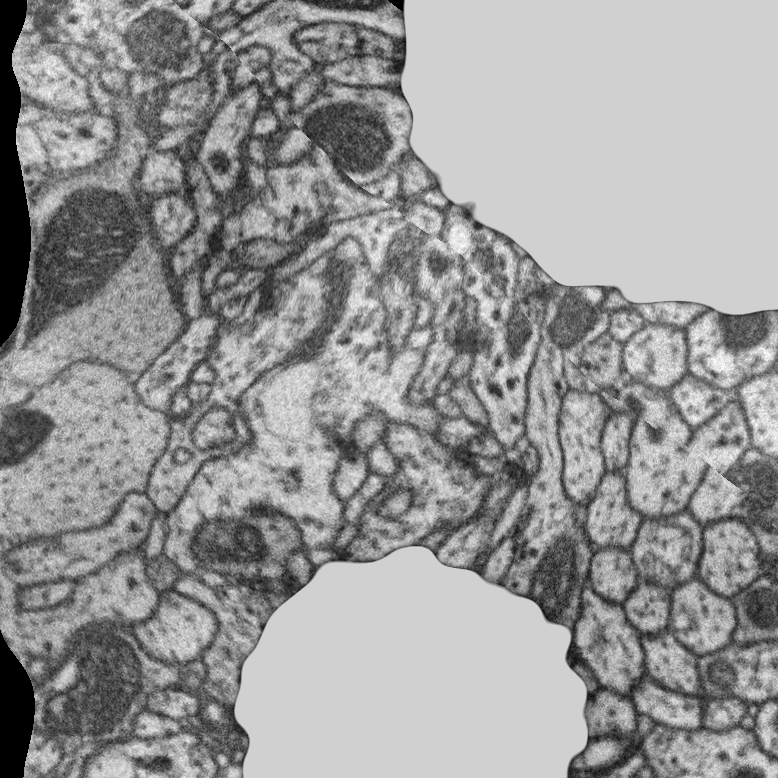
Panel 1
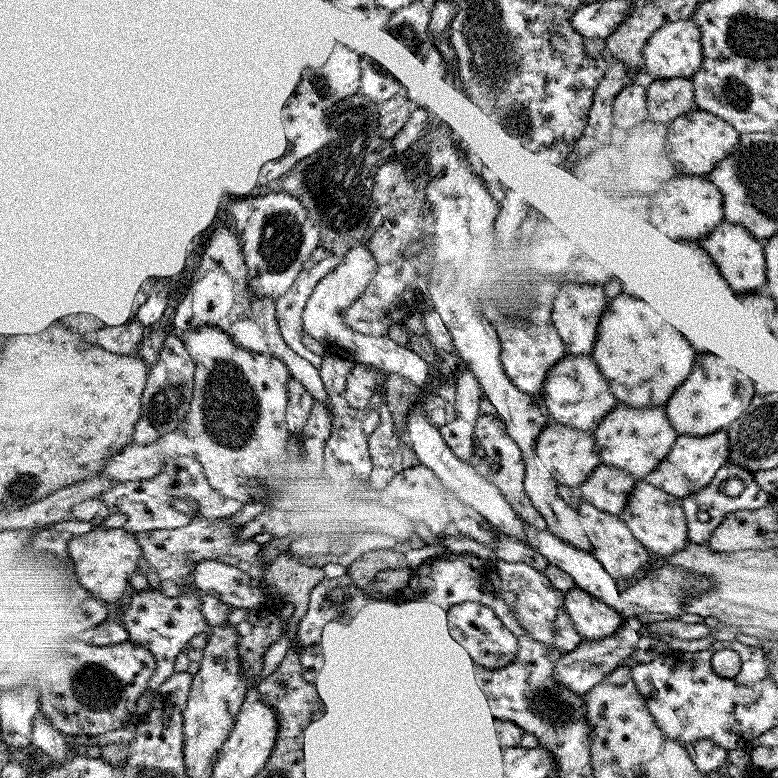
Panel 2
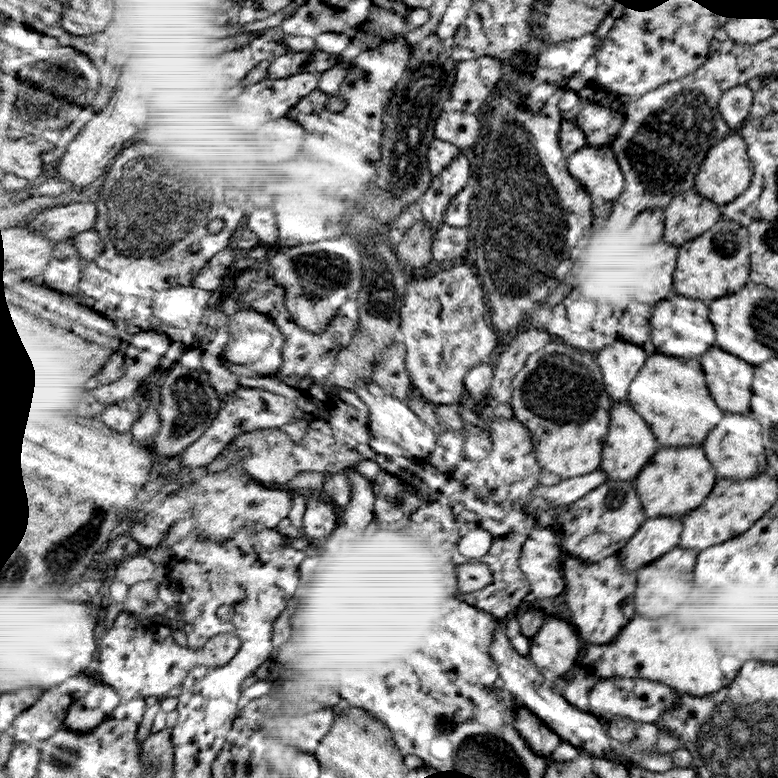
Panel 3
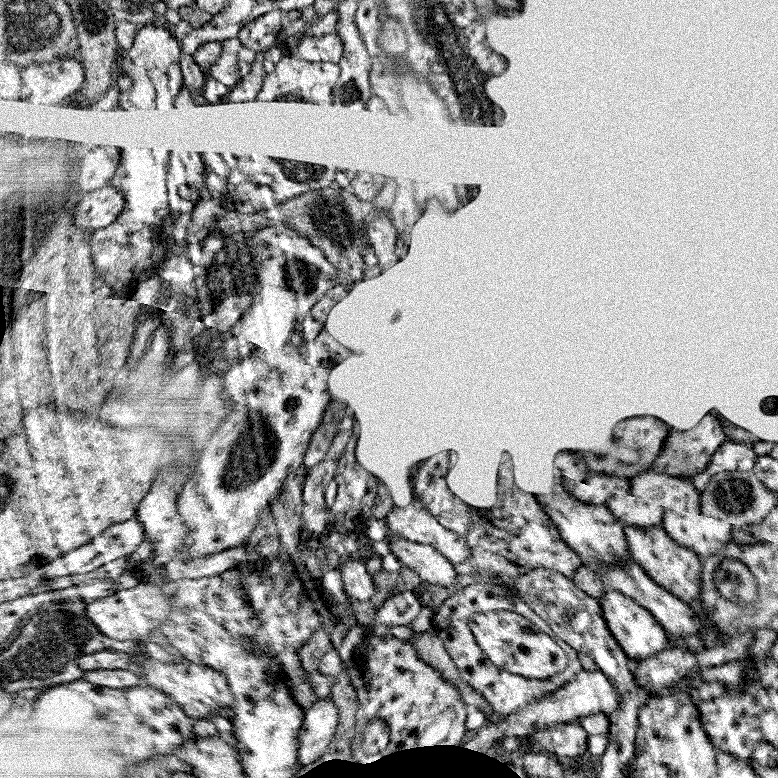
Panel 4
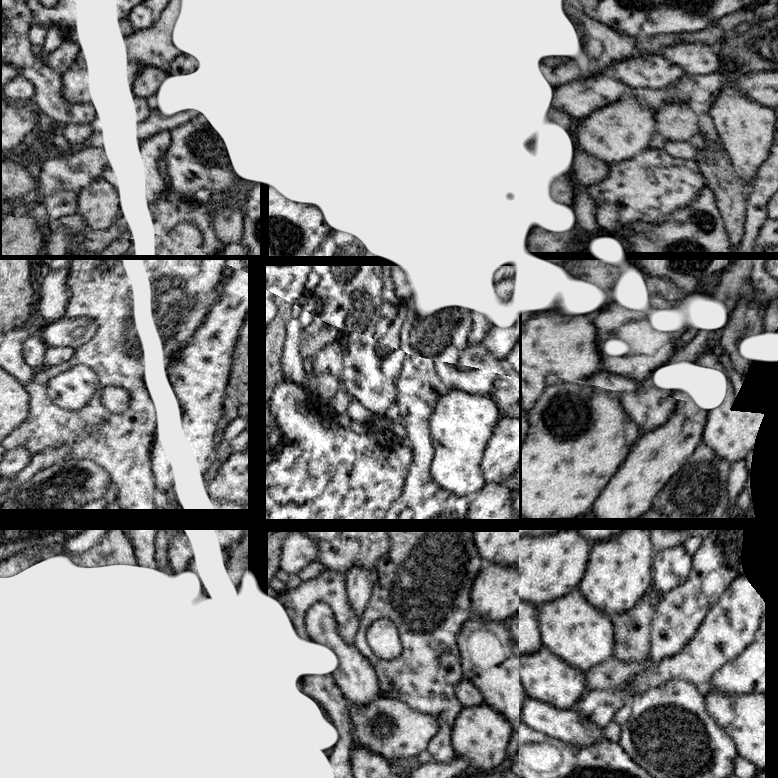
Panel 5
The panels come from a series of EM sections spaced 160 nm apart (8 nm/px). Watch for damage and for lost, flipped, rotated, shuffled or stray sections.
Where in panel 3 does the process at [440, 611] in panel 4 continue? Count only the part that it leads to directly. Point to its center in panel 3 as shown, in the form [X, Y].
[433, 691]

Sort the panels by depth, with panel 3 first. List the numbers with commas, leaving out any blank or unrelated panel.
3, 2, 4, 1, 5

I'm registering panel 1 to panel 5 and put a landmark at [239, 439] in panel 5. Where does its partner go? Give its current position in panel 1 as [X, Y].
[376, 496]

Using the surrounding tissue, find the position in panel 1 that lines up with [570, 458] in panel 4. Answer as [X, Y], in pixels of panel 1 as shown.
[629, 544]

